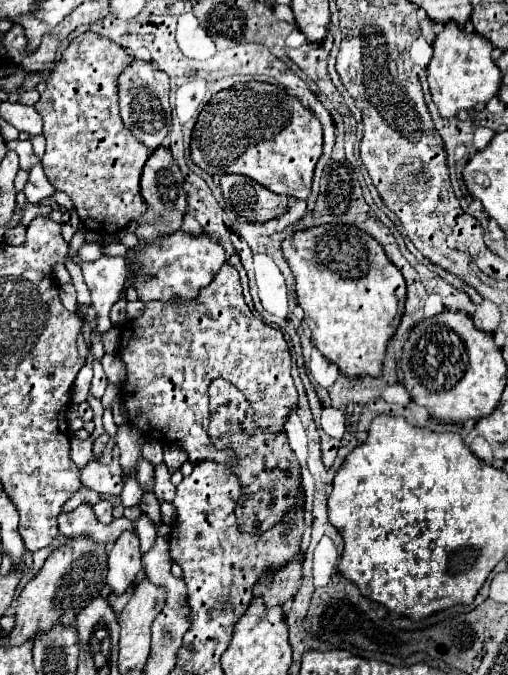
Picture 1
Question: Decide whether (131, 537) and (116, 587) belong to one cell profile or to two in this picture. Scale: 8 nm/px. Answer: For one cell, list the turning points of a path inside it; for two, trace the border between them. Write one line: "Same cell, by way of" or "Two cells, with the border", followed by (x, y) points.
Same cell, by way of (125, 541)

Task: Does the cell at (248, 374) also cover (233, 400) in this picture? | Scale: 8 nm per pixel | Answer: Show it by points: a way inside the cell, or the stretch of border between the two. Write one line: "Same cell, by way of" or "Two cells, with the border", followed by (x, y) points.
Two cells, with the border (208, 431), (209, 387), (217, 379), (231, 382), (238, 390), (241, 390), (241, 393), (244, 394), (252, 405), (256, 424), (261, 429)

